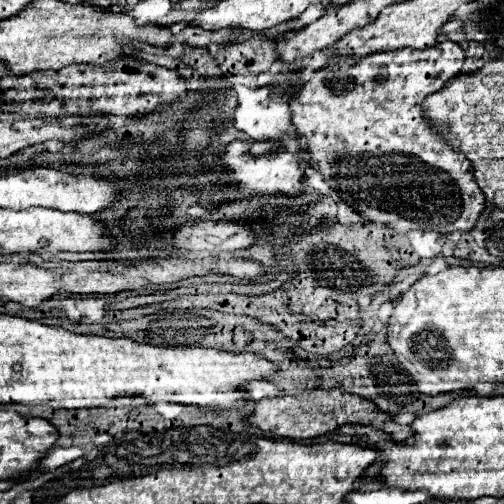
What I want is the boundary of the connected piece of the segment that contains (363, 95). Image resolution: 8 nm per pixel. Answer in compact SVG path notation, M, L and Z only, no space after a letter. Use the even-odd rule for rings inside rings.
M444 40L432 48L426 48L426 50L412 50L412 48L402 48L400 52L380 52L376 56L366 56L364 60L360 60L358 64L354 64L352 60L338 60L336 64L332 64L330 68L324 68L324 70L318 70L314 72L314 78L304 84L300 88L300 92L290 98L290 112L294 114L292 116L292 124L296 128L296 132L300 134L300 138L306 140L308 144L308 154L310 158L316 162L320 174L324 176L324 180L348 202L352 204L352 208L356 208L368 222L374 222L374 224L388 224L390 228L394 228L396 232L408 232L408 230L424 230L424 228L430 228L430 230L438 230L438 232L468 232L474 228L474 224L478 222L480 214L484 212L484 206L486 206L486 198L482 194L482 190L478 188L476 180L474 180L474 170L472 170L472 162L460 154L460 150L454 150L436 130L436 126L428 124L428 120L424 120L424 108L422 108L422 102L426 96L438 92L450 78L458 76L460 70L462 70L462 64L464 64L464 50L450 42L450 40ZM376 66L386 66L386 76L380 78L380 70Z

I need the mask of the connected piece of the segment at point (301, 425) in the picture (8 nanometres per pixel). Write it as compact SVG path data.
M318 388L318 390L307 390L306 394L298 398L286 396L286 398L258 400L254 414L248 418L248 424L264 430L270 436L306 440L336 432L344 424L372 424L374 416L378 416L378 408L374 412L374 404L370 400L360 398L358 394L342 392L340 388L332 390Z

